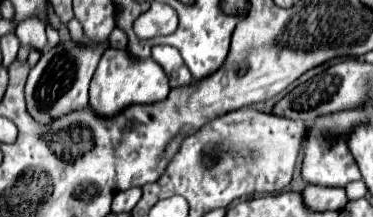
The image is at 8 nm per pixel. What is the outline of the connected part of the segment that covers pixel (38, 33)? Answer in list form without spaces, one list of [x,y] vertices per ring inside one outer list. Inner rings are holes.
[[[27,18],[27,22],[21,22],[17,26],[17,36],[21,44],[31,44],[33,48],[45,50],[45,22],[41,18]]]

